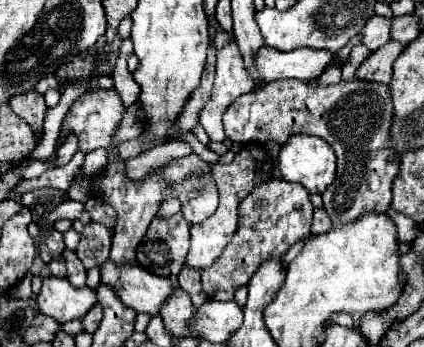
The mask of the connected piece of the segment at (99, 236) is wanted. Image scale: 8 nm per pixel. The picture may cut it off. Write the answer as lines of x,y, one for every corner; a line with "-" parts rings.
95,221
87,223
81,231
81,241
77,247
77,257
81,259
85,269
101,267
109,257
109,249
111,249
109,229

